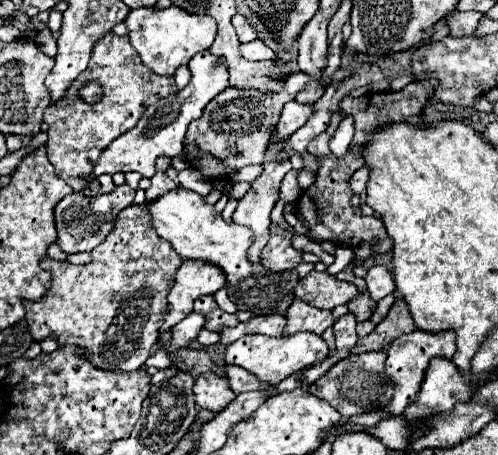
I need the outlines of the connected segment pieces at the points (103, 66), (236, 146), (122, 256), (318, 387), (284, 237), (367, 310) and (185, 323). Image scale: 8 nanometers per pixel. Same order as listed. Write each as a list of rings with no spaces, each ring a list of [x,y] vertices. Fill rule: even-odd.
[[[105,34],[95,46],[91,54],[89,68],[71,84],[67,90],[67,96],[59,100],[59,104],[47,106],[43,114],[43,122],[47,128],[47,156],[49,162],[55,168],[55,174],[63,178],[77,194],[89,192],[89,196],[101,194],[101,186],[95,178],[89,180],[93,168],[101,155],[101,152],[111,144],[117,136],[131,130],[147,106],[157,102],[163,96],[169,96],[177,92],[173,76],[159,76],[155,72],[149,72],[147,66],[143,66],[139,54],[129,44],[127,36],[115,36]],[[97,82],[103,88],[103,98],[89,104],[79,96],[79,90],[89,84]]]
[[[295,72],[287,78],[287,84],[279,94],[227,88],[225,92],[215,96],[207,104],[203,116],[189,126],[185,136],[185,144],[191,144],[189,154],[197,156],[199,152],[211,152],[213,156],[225,160],[233,168],[241,168],[247,164],[261,164],[271,134],[275,130],[275,124],[281,116],[283,104],[293,100],[309,80],[311,78],[305,72]]]
[[[131,204],[121,210],[115,218],[113,230],[107,238],[91,250],[91,262],[83,266],[75,266],[69,262],[59,262],[49,256],[41,260],[41,266],[51,272],[51,286],[39,302],[23,300],[25,316],[29,322],[29,330],[33,340],[43,340],[49,334],[55,334],[59,346],[75,344],[87,350],[87,358],[97,368],[111,368],[131,372],[137,370],[149,356],[151,346],[157,342],[159,326],[167,314],[167,294],[171,290],[175,270],[181,264],[181,256],[163,240],[153,228],[151,220],[147,220],[147,210],[143,204]]]
[[[365,352],[357,356],[347,356],[345,360],[337,362],[325,376],[321,376],[317,382],[309,384],[309,390],[331,402],[335,410],[343,414],[343,418],[351,418],[353,414],[371,412],[375,408],[387,408],[391,400],[391,382],[385,376],[383,362],[387,354],[385,352]]]
[[[271,224],[271,238],[261,252],[263,266],[271,272],[285,272],[293,270],[301,264],[301,252],[291,246],[291,234],[279,230],[279,226]]]
[[[365,292],[365,294],[357,296],[357,298],[353,298],[347,306],[349,306],[349,312],[353,312],[357,316],[357,322],[365,322],[365,320],[371,318],[377,302]]]
[[[191,312],[185,320],[181,320],[179,324],[173,326],[173,346],[189,346],[199,330],[205,326],[205,316],[199,312]]]

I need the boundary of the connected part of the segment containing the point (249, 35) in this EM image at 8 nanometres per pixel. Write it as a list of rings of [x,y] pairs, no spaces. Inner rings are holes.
[[[235,14],[231,22],[233,22],[233,26],[235,26],[235,30],[237,30],[237,36],[239,36],[241,42],[253,42],[253,40],[259,38],[257,28],[255,28],[255,26],[245,18],[245,16]]]

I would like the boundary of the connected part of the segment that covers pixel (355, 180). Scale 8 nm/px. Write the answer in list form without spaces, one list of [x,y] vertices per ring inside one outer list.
[[[367,166],[359,168],[359,170],[351,176],[351,180],[349,180],[349,188],[351,188],[351,192],[353,192],[353,194],[363,194],[363,192],[365,192],[367,178],[369,178],[369,168],[367,168]]]

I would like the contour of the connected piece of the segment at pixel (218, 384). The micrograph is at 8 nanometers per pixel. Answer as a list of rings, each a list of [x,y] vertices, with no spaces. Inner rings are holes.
[[[215,372],[201,374],[195,380],[193,392],[195,392],[195,402],[201,408],[213,410],[213,412],[223,410],[223,406],[227,406],[235,398],[235,394],[229,388],[229,380]]]

